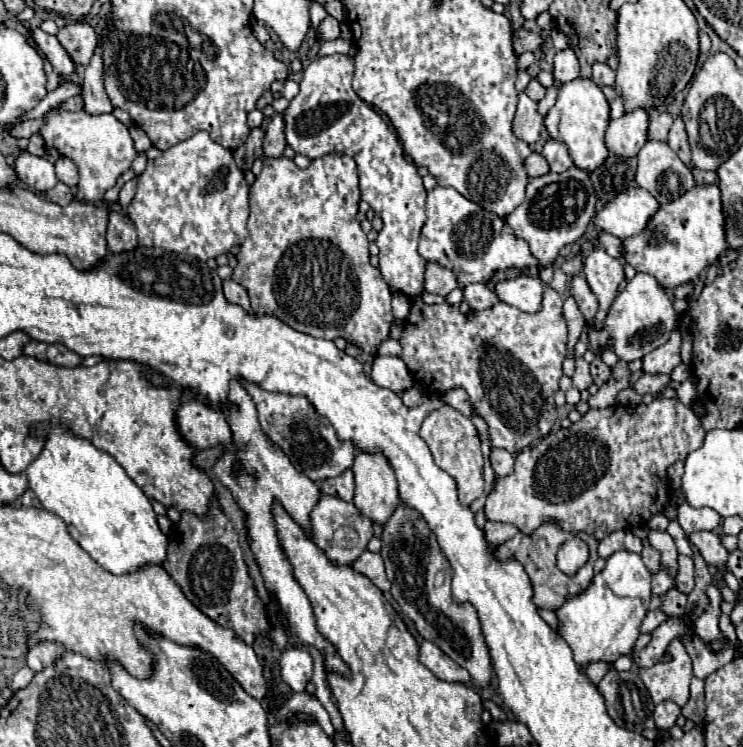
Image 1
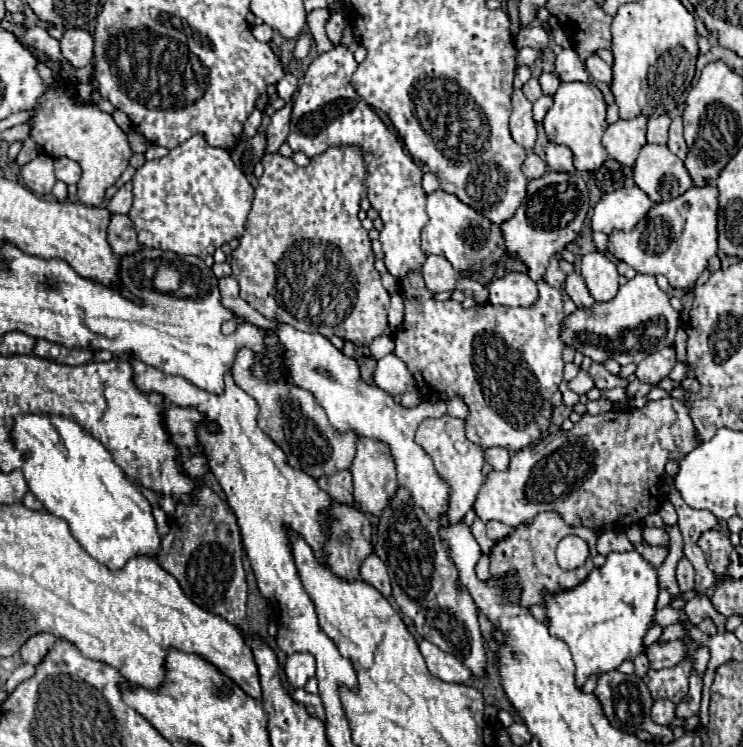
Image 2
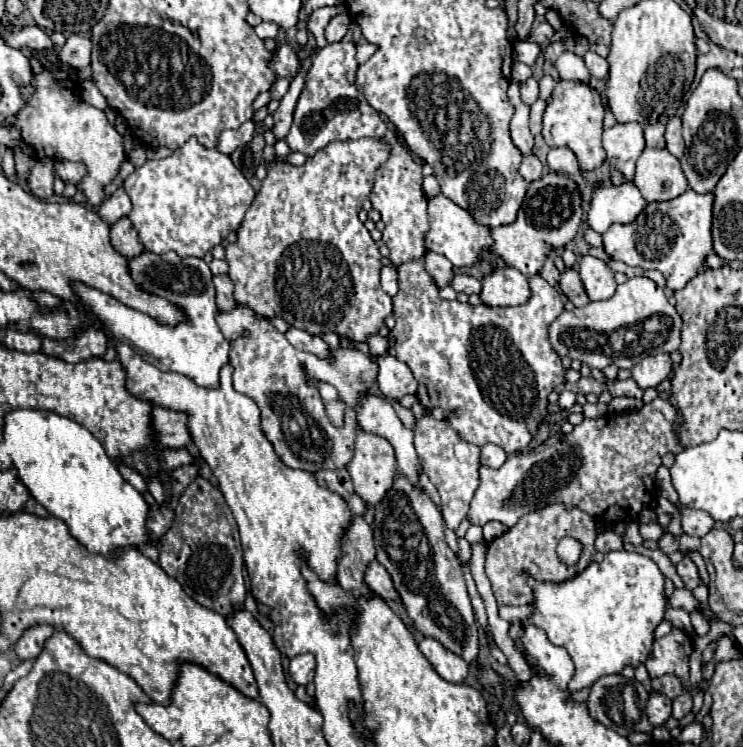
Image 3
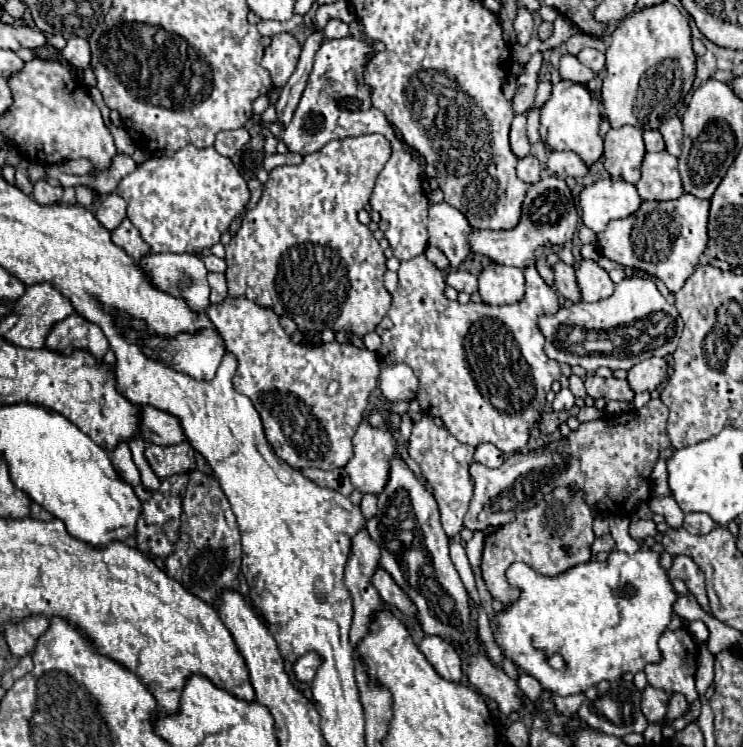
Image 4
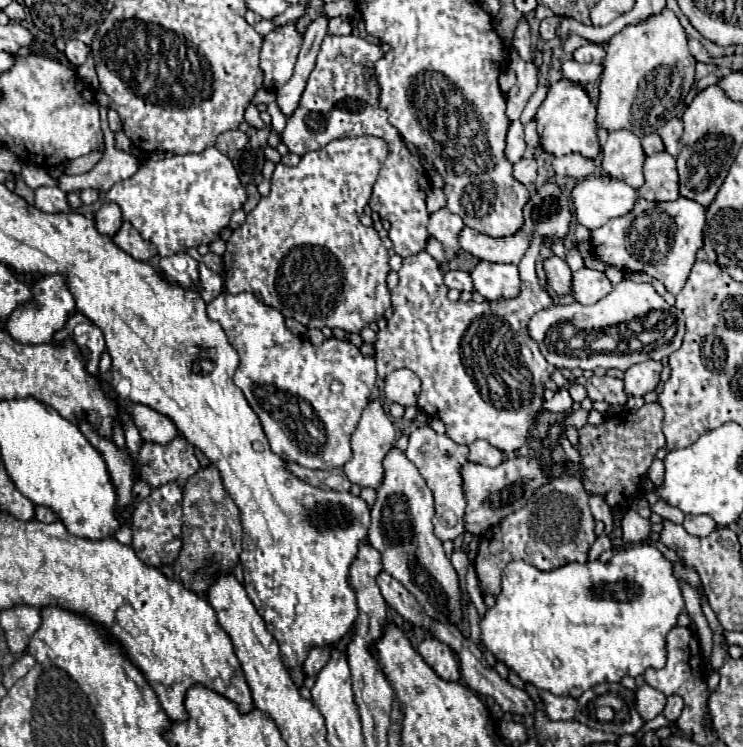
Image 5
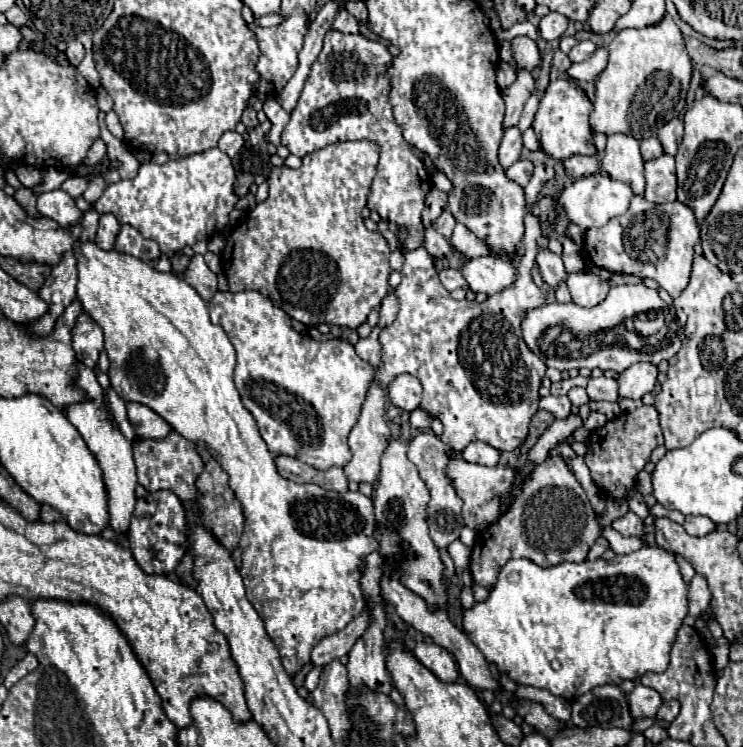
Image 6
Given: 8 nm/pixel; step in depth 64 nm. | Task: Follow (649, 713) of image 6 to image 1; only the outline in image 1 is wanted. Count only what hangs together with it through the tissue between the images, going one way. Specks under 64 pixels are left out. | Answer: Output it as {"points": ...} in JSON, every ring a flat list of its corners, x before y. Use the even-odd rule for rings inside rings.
{"points":[[662,702,662,704,658,704,654,708,652,716,654,716,654,722,656,722,658,728,668,730,668,728,672,728,676,724,678,714,680,714,680,706,678,704,674,704,674,702]]}

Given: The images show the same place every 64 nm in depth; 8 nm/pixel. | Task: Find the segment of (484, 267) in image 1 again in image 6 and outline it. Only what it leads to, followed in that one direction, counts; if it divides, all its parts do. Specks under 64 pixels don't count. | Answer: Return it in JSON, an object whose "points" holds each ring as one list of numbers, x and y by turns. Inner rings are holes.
{"points":[[446,208,444,212,442,212,442,216,434,222,434,226,436,226,436,230,440,232,440,234,444,234,446,238,450,238,450,234,452,234,452,228,454,228,454,224,456,224,456,220,454,220,454,216,452,216,452,212]]}

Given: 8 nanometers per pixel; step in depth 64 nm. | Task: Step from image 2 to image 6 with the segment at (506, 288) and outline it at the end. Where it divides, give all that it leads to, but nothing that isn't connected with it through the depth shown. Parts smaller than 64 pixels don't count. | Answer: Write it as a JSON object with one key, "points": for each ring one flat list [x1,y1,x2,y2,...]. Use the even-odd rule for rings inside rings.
{"points":[[492,256,472,258,464,262,460,272,472,292,484,292,488,296,508,288,516,280,514,266,510,262,504,262]]}

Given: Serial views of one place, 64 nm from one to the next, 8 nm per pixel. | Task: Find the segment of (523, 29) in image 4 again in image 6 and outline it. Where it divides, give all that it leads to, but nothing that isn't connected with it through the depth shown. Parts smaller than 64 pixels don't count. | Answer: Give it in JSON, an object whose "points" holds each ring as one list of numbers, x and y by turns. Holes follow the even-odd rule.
{"points":[[516,36,512,40,512,56,514,56,514,70,534,70,540,64,540,50,534,40,526,36]]}

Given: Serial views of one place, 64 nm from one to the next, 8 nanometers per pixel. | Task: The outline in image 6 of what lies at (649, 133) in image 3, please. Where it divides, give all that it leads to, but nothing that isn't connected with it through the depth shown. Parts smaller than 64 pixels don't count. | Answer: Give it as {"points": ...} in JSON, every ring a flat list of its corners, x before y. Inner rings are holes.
{"points":[[648,138,648,140,642,140,640,144,640,150,642,150,642,158,644,160,654,160,658,156,662,156,662,144,658,142,658,138]]}

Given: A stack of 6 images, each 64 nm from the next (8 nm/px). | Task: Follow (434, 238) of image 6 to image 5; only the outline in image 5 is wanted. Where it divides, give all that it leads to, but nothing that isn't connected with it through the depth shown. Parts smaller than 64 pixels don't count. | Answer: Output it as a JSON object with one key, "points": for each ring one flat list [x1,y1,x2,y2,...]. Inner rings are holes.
{"points":[[428,238,426,252,428,252,428,254,430,254,438,264,448,262,448,258,446,258,446,250,444,250,444,248,442,248,442,244,438,244,438,240,434,240,434,238]]}

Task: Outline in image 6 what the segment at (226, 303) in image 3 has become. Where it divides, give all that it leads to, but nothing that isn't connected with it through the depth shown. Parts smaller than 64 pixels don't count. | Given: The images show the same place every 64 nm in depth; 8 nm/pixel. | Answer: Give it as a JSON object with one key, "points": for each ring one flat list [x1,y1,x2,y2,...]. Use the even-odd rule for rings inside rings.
{"points":[[200,254,190,258,190,268,186,268,186,276,180,276,180,278,184,278,184,282,190,284,206,302,210,302,212,296,218,292,216,274,206,266]]}

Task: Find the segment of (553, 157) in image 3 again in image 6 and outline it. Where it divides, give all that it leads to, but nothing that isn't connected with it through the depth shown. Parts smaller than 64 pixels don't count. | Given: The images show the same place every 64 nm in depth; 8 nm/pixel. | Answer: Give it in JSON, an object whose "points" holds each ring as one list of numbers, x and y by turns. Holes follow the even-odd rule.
{"points":[[570,156,564,160,564,168,570,176,592,176,598,172,598,160,596,156]]}

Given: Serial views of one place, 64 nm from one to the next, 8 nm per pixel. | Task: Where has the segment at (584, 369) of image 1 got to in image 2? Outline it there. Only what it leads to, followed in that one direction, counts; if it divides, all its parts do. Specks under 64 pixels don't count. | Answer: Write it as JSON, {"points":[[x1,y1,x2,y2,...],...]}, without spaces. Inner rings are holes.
{"points":[[578,372,578,376,572,382,568,382,568,388,576,394,588,394,594,388,594,382,586,372]]}

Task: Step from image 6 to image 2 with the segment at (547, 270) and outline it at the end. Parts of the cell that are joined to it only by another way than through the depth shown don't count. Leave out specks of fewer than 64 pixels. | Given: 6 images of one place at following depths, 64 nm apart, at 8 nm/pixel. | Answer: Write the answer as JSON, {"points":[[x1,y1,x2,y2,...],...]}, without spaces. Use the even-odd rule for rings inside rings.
{"points":[[572,272,566,276,564,290,574,300,574,304,578,308,590,308,594,304,594,298,590,296,590,292,588,292,588,288,586,288,586,284,578,272]]}

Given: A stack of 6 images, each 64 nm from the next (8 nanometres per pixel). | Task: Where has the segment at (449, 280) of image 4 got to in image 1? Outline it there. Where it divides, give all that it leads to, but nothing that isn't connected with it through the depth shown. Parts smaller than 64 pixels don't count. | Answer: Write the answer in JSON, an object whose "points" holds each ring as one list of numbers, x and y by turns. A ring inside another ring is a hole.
{"points":[[468,284,462,288,464,300,468,300,470,310,486,310,498,302,496,294,486,284]]}

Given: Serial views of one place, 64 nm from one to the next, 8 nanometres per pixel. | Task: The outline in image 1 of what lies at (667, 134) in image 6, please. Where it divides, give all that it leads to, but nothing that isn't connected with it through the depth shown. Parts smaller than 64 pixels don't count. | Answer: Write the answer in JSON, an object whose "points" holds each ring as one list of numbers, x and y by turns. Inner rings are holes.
{"points":[[680,116,674,118,674,124,672,124,670,134,668,134,668,146,680,156,680,160,682,160,684,164,690,166,690,146,688,146,684,122,682,122]]}

